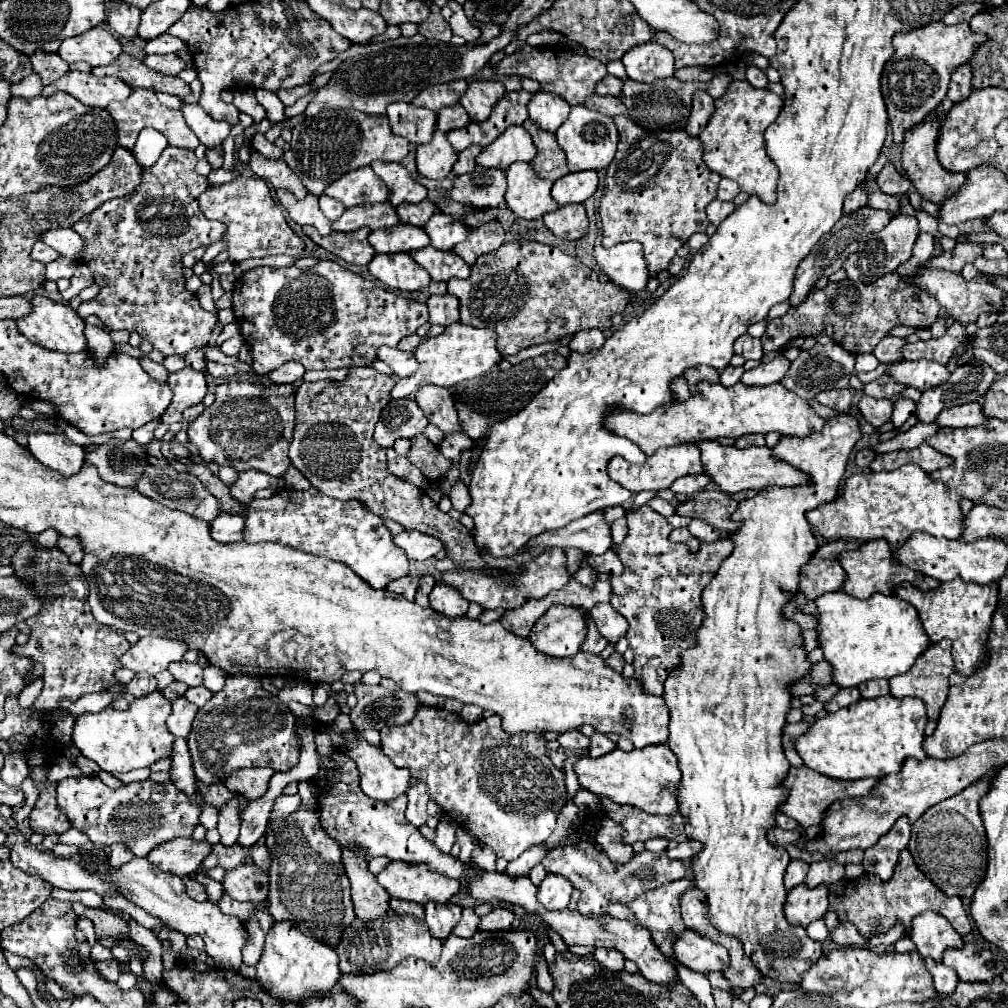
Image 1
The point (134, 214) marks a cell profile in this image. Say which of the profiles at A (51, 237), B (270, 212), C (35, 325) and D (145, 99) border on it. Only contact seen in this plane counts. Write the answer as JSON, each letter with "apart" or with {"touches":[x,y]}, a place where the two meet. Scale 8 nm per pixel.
{"A":{"touches":[82,240]},"B":{"touches":[207,216]},"C":{"touches":[79,316]},"D":{"touches":[181,147]}}

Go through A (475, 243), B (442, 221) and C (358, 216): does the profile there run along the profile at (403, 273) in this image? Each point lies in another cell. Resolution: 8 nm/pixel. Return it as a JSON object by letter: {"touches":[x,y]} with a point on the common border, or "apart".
{"A":"apart","B":"apart","C":"apart"}

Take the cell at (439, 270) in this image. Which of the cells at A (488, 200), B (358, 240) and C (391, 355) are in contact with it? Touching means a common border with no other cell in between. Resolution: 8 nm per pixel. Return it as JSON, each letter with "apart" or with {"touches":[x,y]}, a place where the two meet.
{"A":"apart","B":"apart","C":"apart"}

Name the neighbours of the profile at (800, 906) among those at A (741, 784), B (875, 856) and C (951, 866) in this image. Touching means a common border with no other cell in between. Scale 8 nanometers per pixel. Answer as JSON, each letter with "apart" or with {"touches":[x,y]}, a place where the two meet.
{"A":{"touches":[786,917]},"B":"apart","C":"apart"}

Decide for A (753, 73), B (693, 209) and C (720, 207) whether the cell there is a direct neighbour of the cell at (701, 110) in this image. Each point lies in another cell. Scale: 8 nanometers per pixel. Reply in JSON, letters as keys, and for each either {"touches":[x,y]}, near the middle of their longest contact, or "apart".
{"A":"apart","B":{"touches":[689,134]},"C":"apart"}

